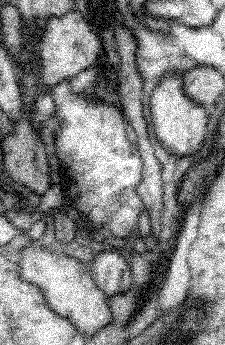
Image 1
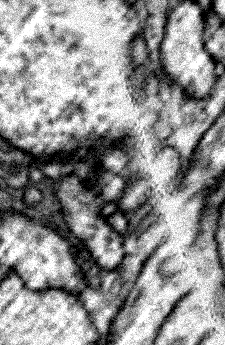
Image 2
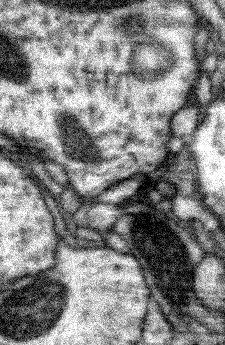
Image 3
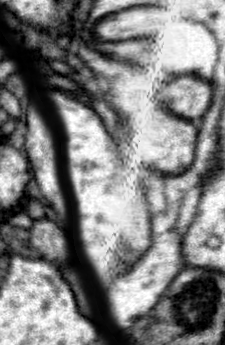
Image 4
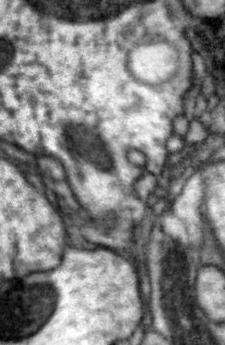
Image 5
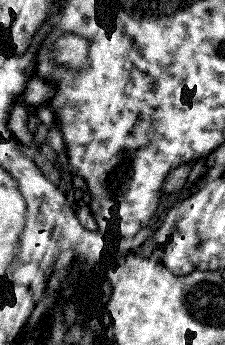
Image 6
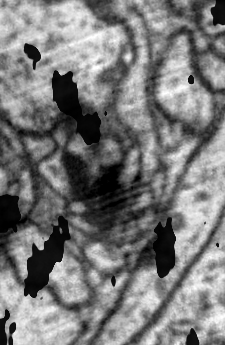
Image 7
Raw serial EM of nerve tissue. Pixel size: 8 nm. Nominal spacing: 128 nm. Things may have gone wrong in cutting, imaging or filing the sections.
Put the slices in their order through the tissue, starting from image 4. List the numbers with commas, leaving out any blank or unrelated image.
4, 1, 7, 2, 6, 5, 3

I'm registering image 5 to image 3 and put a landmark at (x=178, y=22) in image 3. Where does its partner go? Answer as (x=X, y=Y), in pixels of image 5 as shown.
(x=175, y=25)

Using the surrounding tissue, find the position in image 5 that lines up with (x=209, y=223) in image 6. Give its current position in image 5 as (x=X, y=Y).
(x=12, y=218)

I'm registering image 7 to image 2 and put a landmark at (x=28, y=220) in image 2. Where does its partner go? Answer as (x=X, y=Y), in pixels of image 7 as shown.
(x=27, y=212)

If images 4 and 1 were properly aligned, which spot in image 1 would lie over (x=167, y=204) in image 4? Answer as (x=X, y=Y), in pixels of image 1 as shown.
(x=179, y=208)

